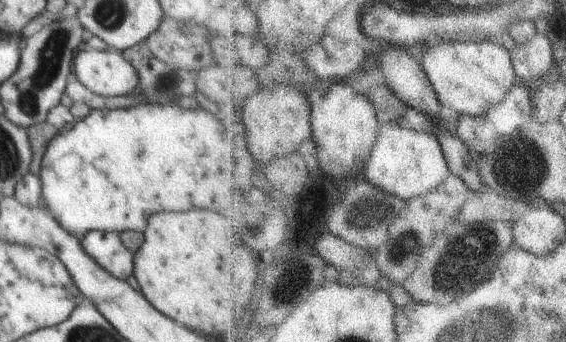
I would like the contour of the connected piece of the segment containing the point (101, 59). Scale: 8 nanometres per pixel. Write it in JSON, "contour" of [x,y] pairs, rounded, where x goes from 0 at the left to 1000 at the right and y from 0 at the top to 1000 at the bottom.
{"contour":[[[141,143],[129,173],[136,234],[171,278],[203,284],[230,278],[246,251],[240,199],[217,152],[203,143]]]}

